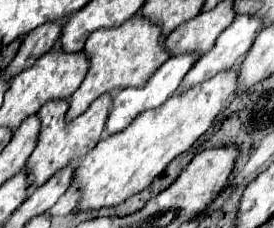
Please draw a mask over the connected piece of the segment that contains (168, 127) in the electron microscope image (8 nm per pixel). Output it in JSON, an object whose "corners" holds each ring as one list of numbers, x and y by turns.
{"corners":[[236,63,232,69,220,71,212,79,190,87,186,93,172,95,164,105,140,113,124,131,102,139,94,149,90,149,78,163,74,175,74,183,82,189,78,209,84,211,118,205,146,189,174,157,188,151,194,141,210,129,216,115,232,101,238,89,238,69,240,65]]}

